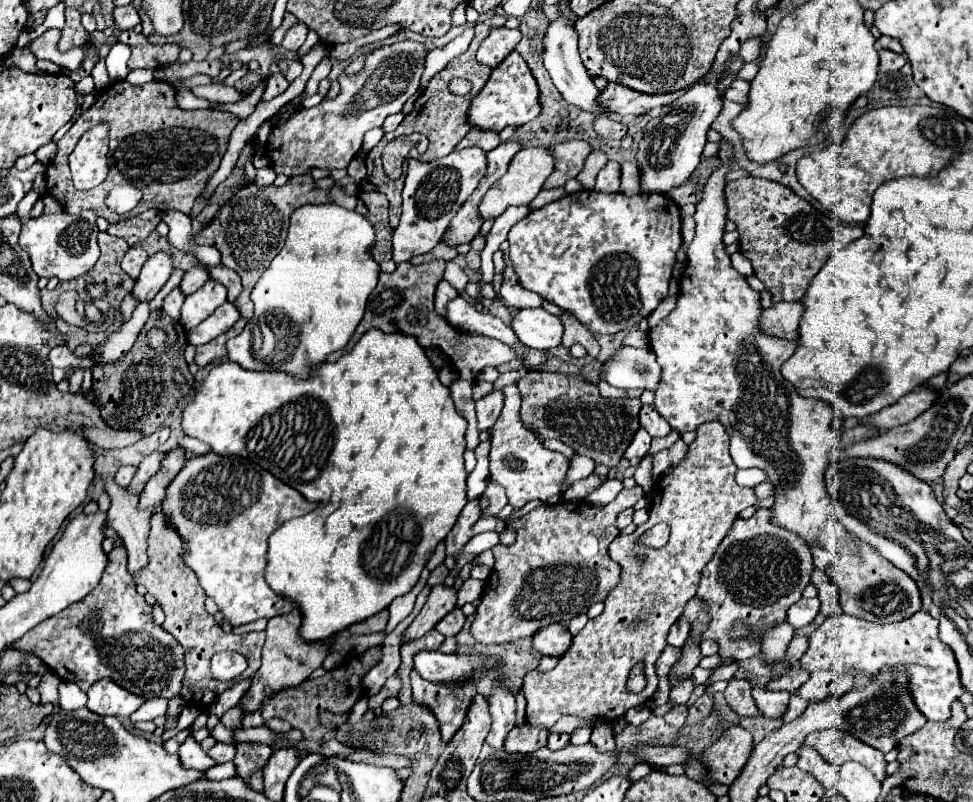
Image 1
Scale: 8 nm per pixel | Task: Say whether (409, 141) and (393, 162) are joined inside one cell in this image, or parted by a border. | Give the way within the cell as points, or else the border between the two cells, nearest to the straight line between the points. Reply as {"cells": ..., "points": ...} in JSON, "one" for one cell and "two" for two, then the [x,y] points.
{"cells":"one","points":[[397,148]]}

